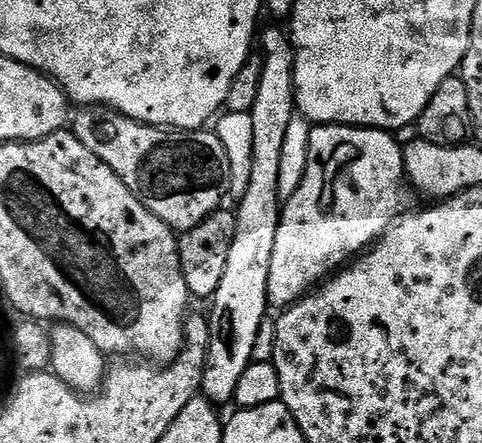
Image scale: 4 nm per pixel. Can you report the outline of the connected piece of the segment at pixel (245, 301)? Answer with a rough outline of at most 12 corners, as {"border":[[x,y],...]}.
{"border":[[262,29],[251,173],[209,301],[202,395],[235,399],[269,316],[295,48]]}

